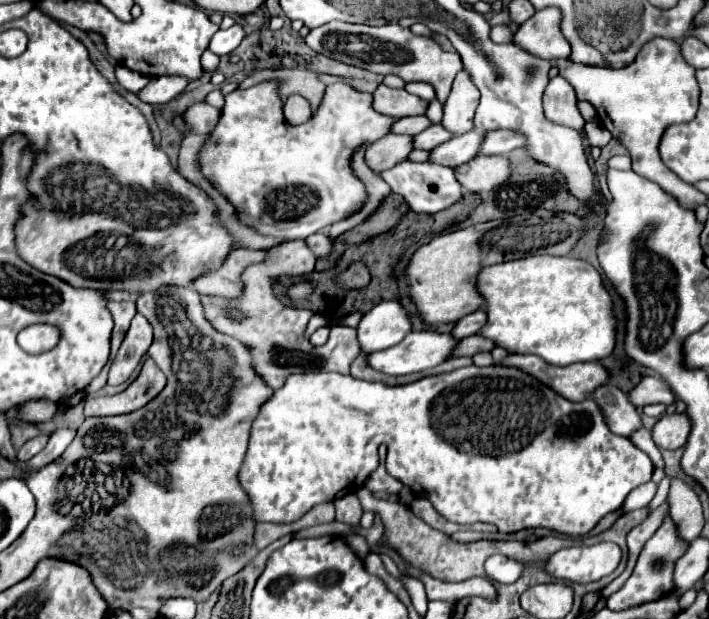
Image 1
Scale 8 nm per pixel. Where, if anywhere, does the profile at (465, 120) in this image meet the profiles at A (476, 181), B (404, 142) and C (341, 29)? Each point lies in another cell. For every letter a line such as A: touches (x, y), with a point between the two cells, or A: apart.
A: apart
B: apart
C: touches (451, 85)

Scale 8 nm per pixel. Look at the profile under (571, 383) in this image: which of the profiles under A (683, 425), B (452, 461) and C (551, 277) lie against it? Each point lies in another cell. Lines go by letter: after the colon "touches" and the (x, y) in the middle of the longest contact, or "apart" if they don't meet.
A: apart
B: touches (542, 383)
C: touches (552, 364)

